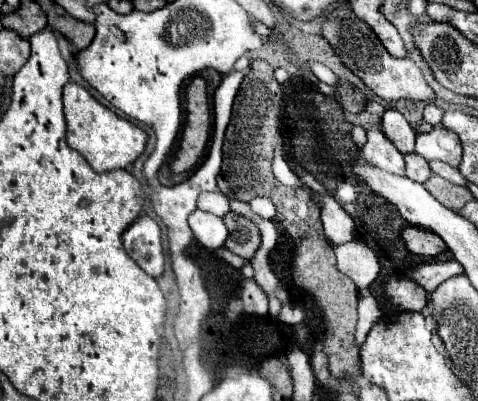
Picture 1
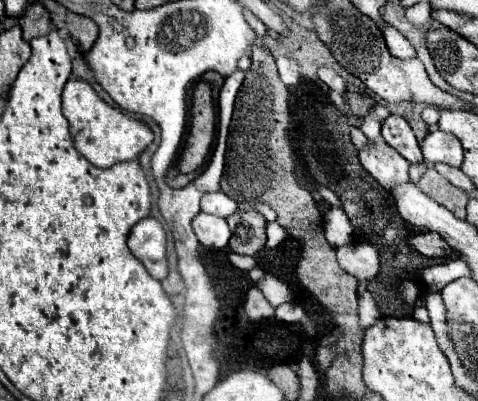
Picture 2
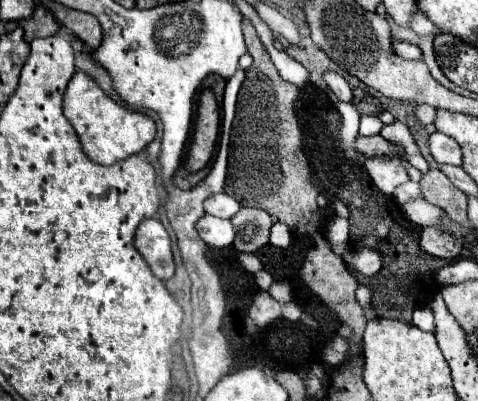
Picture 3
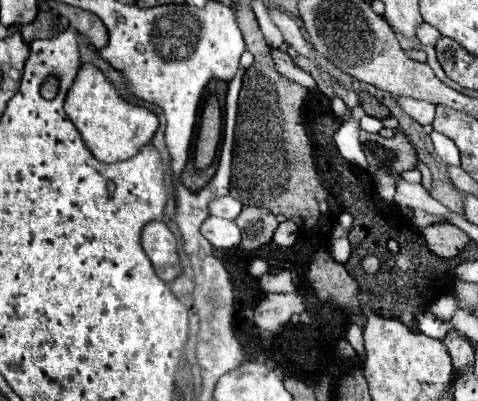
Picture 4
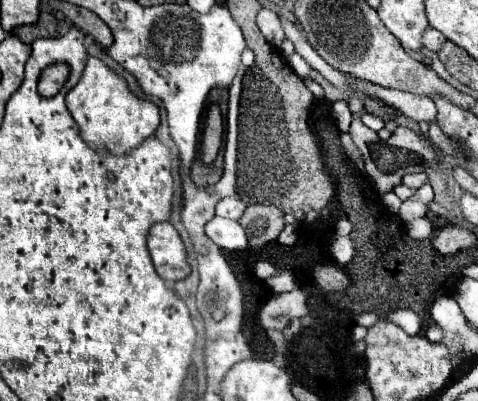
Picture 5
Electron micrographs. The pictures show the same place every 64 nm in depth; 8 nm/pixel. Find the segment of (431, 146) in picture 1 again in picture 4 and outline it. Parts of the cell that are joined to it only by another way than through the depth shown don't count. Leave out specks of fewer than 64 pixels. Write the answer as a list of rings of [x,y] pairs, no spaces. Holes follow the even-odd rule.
[[[432,130],[430,136],[432,136],[432,144],[434,144],[436,154],[438,154],[446,164],[458,166],[458,164],[460,164],[460,154],[458,154],[456,144],[454,144],[450,138],[446,138],[444,134],[436,132],[436,130]]]

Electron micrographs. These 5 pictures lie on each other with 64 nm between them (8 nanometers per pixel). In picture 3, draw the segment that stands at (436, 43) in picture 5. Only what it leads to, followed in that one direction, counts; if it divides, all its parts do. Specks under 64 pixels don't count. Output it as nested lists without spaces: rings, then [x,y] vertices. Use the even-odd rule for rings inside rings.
[[[416,12],[416,16],[412,18],[410,28],[412,28],[418,36],[430,36],[430,38],[434,38],[434,36],[438,34],[436,26],[434,26],[428,18],[424,18],[424,14],[422,14],[422,12]]]

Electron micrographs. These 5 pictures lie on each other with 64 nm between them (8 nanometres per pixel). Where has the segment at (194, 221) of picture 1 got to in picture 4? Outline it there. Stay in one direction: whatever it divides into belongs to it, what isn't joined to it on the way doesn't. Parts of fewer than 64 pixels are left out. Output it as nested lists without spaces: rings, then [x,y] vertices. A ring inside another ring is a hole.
[[[210,216],[204,224],[202,224],[202,234],[206,236],[206,240],[214,246],[214,248],[222,248],[222,250],[230,250],[230,248],[238,248],[240,240],[242,240],[242,232],[236,226],[236,222],[226,220],[226,218],[216,218]]]

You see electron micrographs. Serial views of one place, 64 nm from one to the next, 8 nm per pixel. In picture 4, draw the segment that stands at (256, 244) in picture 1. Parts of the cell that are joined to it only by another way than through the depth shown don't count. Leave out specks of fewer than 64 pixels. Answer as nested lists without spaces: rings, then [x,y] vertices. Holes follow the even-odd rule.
[[[246,206],[236,218],[238,228],[242,230],[242,250],[256,250],[268,244],[280,224],[278,216],[268,212],[266,208]]]

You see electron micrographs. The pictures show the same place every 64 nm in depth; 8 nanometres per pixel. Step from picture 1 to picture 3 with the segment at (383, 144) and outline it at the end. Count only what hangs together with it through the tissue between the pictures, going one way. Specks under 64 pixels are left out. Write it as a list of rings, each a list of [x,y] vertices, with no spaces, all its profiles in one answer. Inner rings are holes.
[[[362,116],[362,122],[360,122],[360,134],[364,136],[372,136],[372,134],[380,134],[382,130],[382,122],[378,116]],[[366,158],[364,168],[372,176],[376,188],[386,196],[392,196],[394,188],[408,180],[404,162],[396,158]]]

